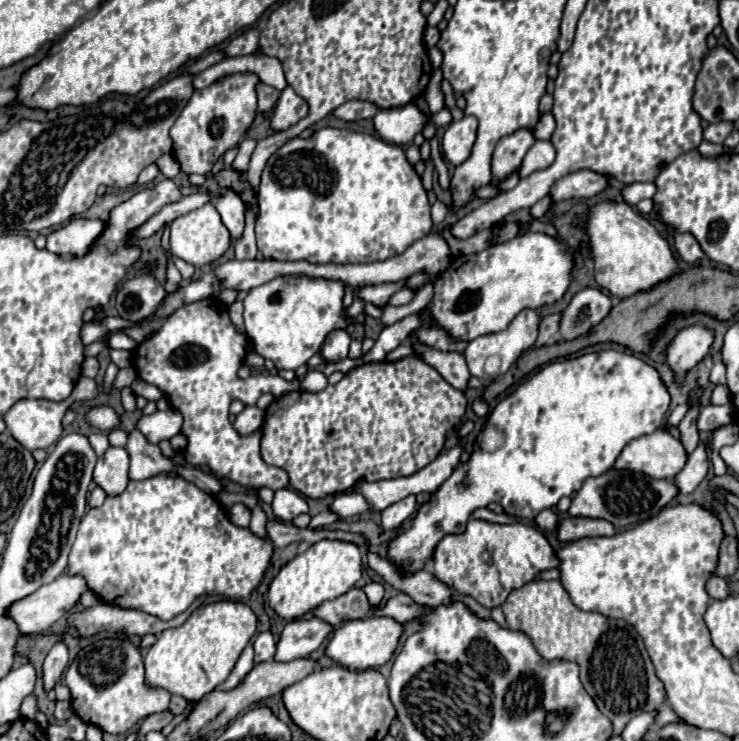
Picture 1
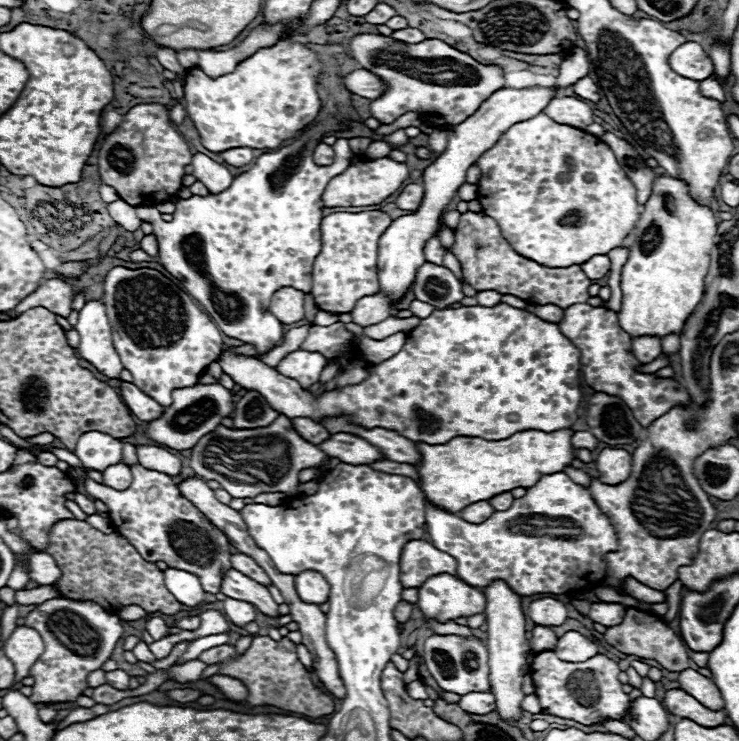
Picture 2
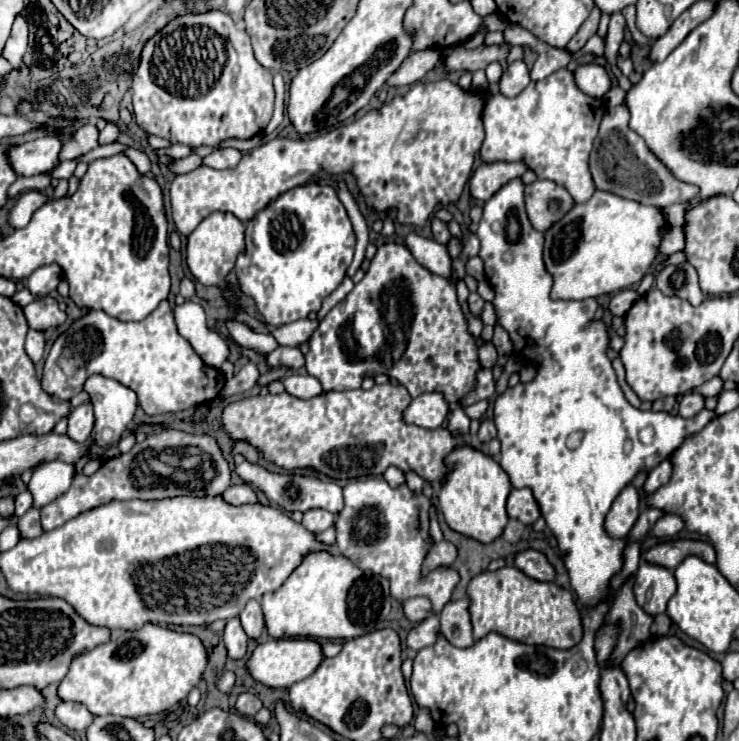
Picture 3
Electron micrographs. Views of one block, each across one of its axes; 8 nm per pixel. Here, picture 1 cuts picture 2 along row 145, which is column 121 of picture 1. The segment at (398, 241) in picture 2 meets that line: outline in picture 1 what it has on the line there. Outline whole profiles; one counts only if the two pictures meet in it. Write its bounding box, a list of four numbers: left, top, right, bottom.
[94,446,128,496]

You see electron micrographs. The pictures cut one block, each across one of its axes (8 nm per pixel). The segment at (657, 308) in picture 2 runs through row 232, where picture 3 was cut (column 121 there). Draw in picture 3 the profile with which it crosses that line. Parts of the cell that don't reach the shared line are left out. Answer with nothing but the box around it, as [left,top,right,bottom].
[58,624,208,718]

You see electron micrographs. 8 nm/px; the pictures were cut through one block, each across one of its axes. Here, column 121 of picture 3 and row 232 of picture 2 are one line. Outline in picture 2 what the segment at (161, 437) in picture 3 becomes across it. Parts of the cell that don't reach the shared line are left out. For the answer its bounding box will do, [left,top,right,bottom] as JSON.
[454,212,592,308]

